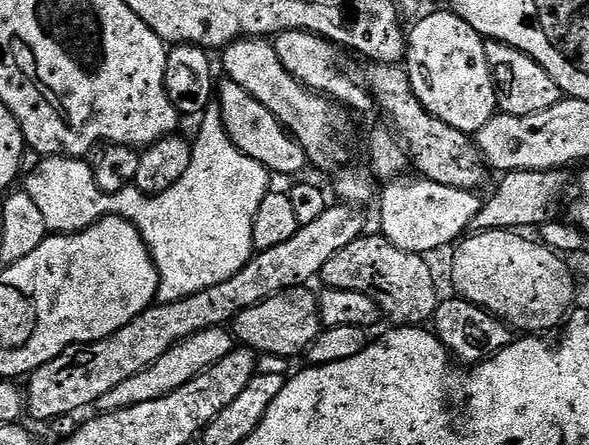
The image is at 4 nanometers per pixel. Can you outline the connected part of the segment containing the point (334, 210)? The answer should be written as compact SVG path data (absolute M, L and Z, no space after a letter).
M342 202L328 206L321 218L299 227L297 234L281 246L269 246L264 252L256 251L251 261L233 278L217 286L209 286L192 296L168 304L154 303L133 322L121 326L113 334L91 344L77 344L66 348L57 358L30 373L25 386L25 408L28 417L39 422L50 422L63 415L80 412L85 406L96 405L121 382L141 374L163 354L190 336L207 328L218 328L232 323L241 310L257 306L269 296L288 288L310 285L337 250L345 250L349 242L364 235L362 211Z

